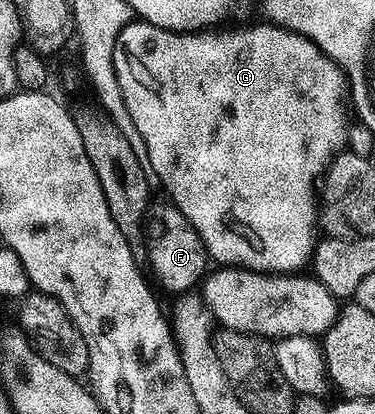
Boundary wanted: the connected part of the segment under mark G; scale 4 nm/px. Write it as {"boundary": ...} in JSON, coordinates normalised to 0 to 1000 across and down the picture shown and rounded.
{"boundary":[[[349,51],[309,89],[304,111],[304,164],[341,283],[363,302],[363,321],[395,360],[395,403],[408,430],[432,440],[453,469],[451,488],[475,502],[491,524],[533,563],[549,614],[581,640],[643,640],[672,655],[712,659],[784,659],[829,628],[843,585],[843,444],[869,401],[923,355],[928,258],[917,242],[928,229],[928,203],[912,169],[893,157],[837,104],[736,65],[725,56],[691,51],[680,65],[635,65],[627,75],[552,70],[547,75],[440,75],[403,56]]]}

